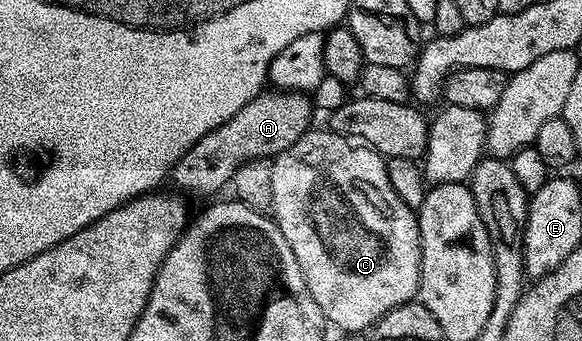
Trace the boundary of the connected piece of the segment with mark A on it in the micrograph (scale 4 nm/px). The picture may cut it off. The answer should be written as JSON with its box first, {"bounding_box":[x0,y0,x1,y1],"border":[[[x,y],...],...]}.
{"bounding_box":[170,91,313,197],"border":[[[262,91],[250,99],[250,103],[246,103],[246,107],[234,115],[234,119],[226,119],[226,123],[222,123],[222,127],[214,127],[210,135],[202,135],[202,139],[198,139],[198,143],[194,143],[194,147],[190,147],[182,159],[178,159],[172,168],[170,181],[181,189],[181,194],[193,193],[196,197],[208,197],[218,192],[223,185],[225,188],[242,163],[259,157],[275,159],[308,132],[313,124],[313,102],[303,93],[268,92]]]}

